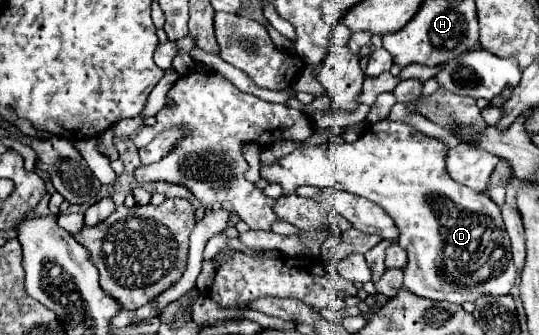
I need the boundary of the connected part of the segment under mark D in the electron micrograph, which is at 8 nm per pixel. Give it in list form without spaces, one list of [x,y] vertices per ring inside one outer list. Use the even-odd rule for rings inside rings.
[[[381,120],[371,124],[363,136],[353,144],[333,144],[323,142],[309,148],[295,150],[287,156],[281,156],[277,162],[265,166],[261,164],[259,172],[271,184],[279,184],[283,194],[295,192],[299,186],[317,186],[317,188],[337,188],[361,198],[367,198],[379,204],[397,224],[401,236],[399,246],[407,250],[407,266],[403,286],[415,296],[429,300],[447,300],[463,304],[475,300],[477,296],[505,296],[519,276],[511,252],[507,232],[501,228],[501,208],[485,194],[477,194],[467,186],[457,184],[445,170],[445,144],[417,132],[405,122]]]

